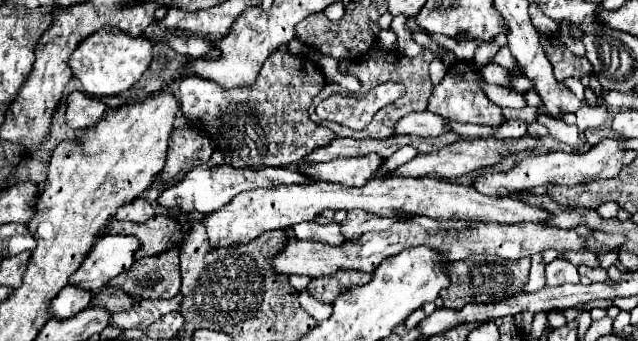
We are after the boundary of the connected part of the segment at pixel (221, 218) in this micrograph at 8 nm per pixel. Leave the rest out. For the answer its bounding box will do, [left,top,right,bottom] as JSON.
[169,177,549,249]

